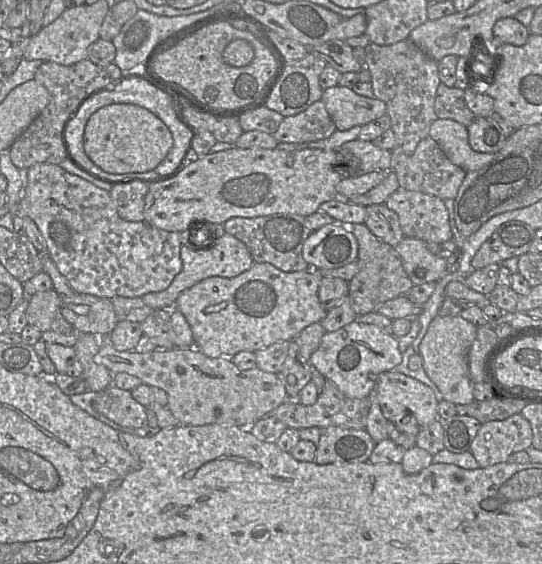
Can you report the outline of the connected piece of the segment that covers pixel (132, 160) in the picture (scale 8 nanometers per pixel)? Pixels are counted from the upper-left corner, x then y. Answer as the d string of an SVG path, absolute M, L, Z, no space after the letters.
M114 103L94 112L84 130L84 151L103 171L112 174L153 171L173 146L168 127L148 109L128 103Z

